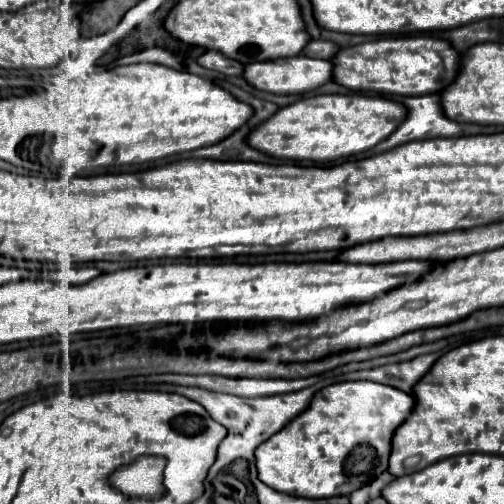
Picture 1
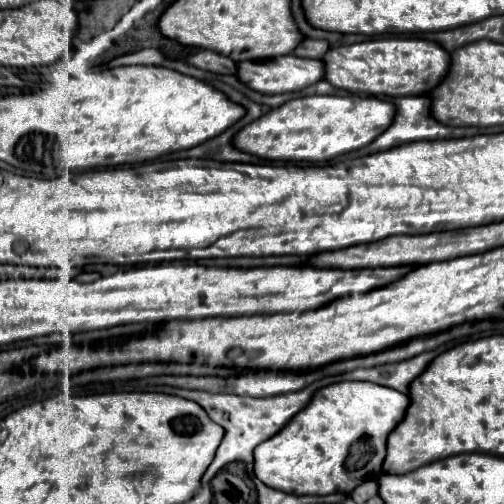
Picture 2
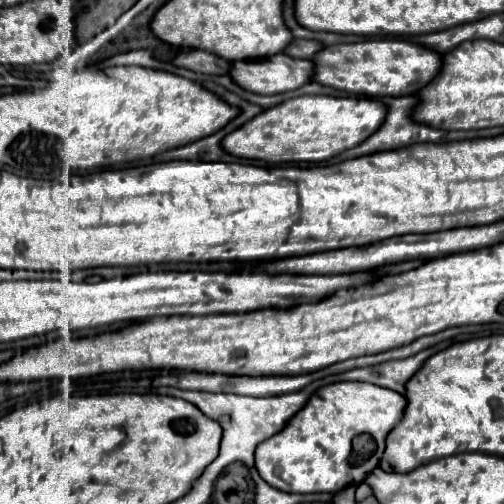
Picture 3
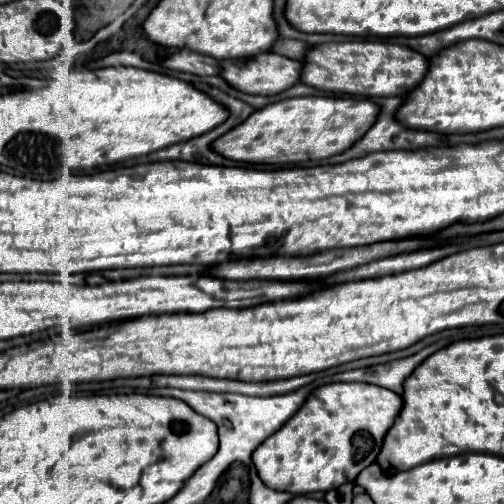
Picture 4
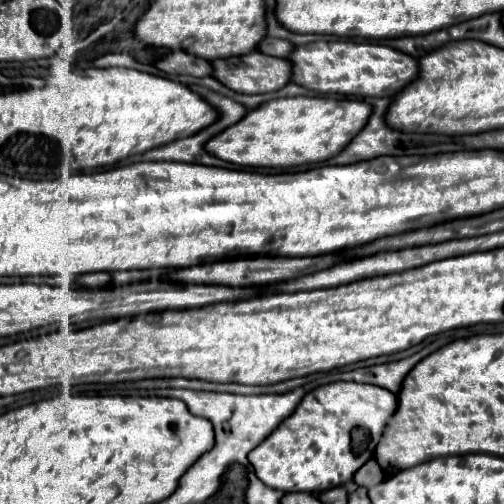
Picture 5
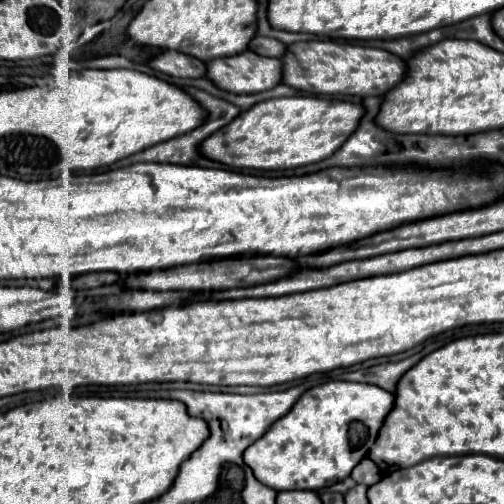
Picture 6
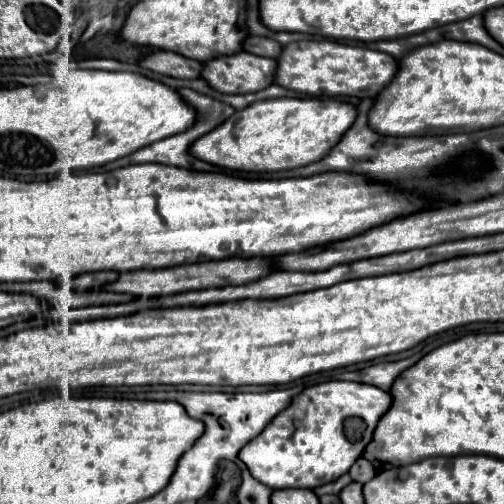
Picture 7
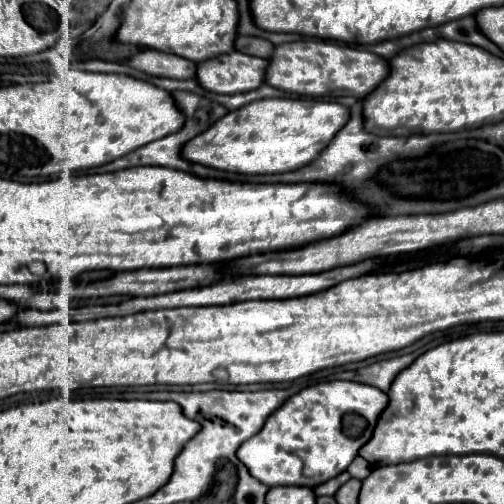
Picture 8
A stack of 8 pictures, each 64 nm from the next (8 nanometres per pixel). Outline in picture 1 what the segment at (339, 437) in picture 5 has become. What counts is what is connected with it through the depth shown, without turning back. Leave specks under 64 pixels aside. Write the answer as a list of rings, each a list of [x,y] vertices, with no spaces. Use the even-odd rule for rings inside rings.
[[[376,382],[326,386],[300,416],[256,448],[258,476],[270,488],[300,498],[332,498],[358,490],[388,470],[394,430],[414,406],[410,394]]]

